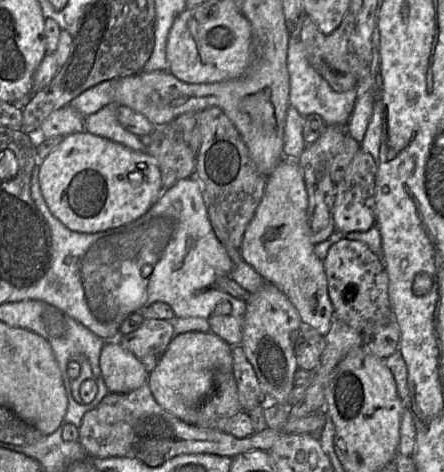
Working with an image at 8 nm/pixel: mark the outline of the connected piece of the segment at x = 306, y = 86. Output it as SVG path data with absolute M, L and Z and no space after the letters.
M290 38L287 49L290 106L302 115L318 114L326 125L347 125L357 97L357 86L345 92L334 91L322 75L309 63L300 38Z

